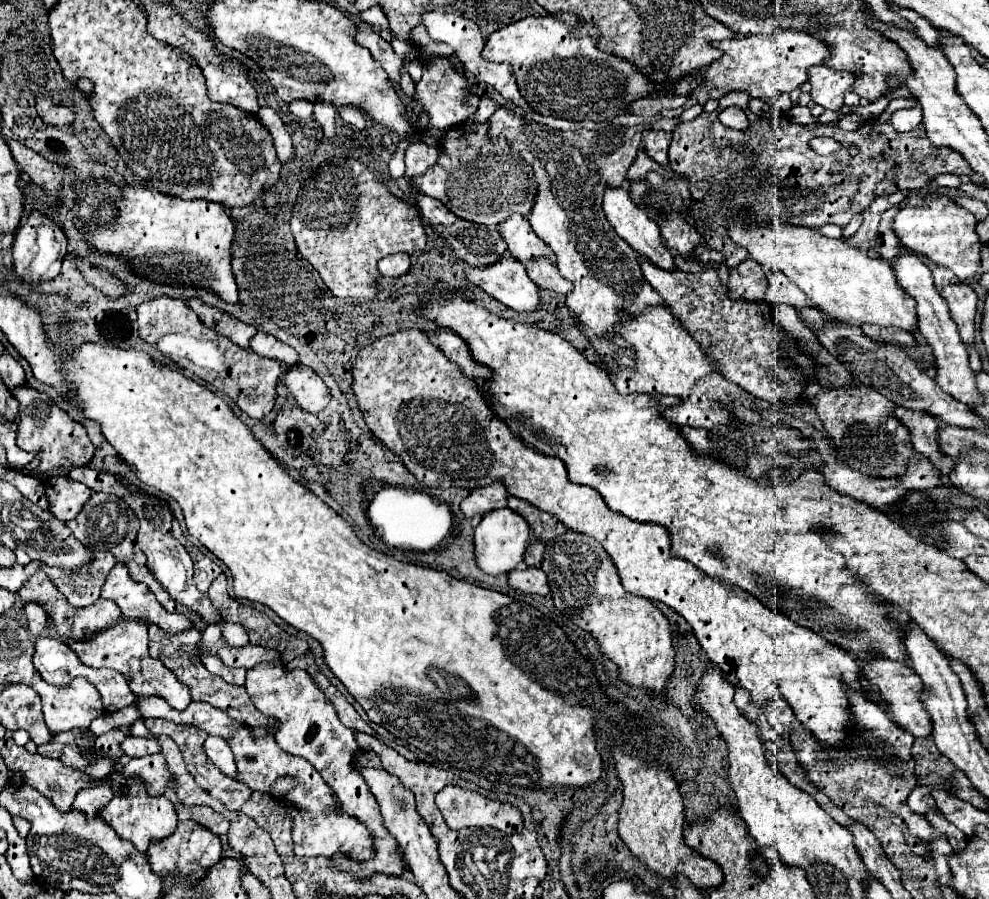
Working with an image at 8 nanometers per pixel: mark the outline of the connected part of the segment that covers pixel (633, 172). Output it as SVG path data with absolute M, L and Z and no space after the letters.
M639 149L633 165L627 171L627 181L645 181L649 171L657 171L657 175L665 175L665 177L671 177L671 179L687 179L685 175L679 175L679 173L667 169L667 167L661 167L659 163L649 159L649 155L645 155L645 149Z

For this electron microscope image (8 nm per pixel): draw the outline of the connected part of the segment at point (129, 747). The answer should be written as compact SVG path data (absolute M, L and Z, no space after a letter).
M127 735L127 739L121 743L121 749L125 755L153 755L159 751L159 743L155 739L147 739L147 737L133 737Z

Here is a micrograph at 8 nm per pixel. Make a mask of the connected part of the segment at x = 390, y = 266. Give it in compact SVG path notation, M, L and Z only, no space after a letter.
M397 253L397 255L387 255L379 261L379 273L383 277L397 277L403 275L409 269L409 255L407 253Z

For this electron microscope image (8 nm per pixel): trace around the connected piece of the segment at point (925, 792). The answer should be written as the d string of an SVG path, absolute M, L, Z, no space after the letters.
M917 787L911 795L909 795L909 809L913 813L919 813L919 815L925 815L927 809L935 807L936 803L931 797L931 791L933 787Z

